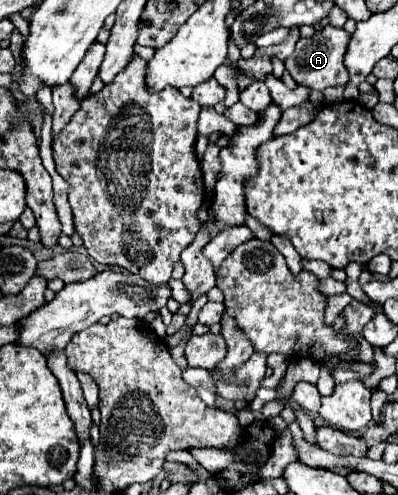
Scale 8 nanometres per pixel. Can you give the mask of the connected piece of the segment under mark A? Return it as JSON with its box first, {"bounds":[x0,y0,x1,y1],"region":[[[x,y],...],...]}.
{"bounds":[285,25,351,91],"region":[[[325,25],[313,37],[297,41],[293,55],[289,59],[285,59],[285,67],[299,85],[307,85],[311,89],[323,91],[323,89],[333,87],[333,85],[345,85],[349,81],[349,73],[345,71],[343,57],[345,57],[345,51],[349,47],[349,39],[351,39],[351,35],[345,29]]]}

